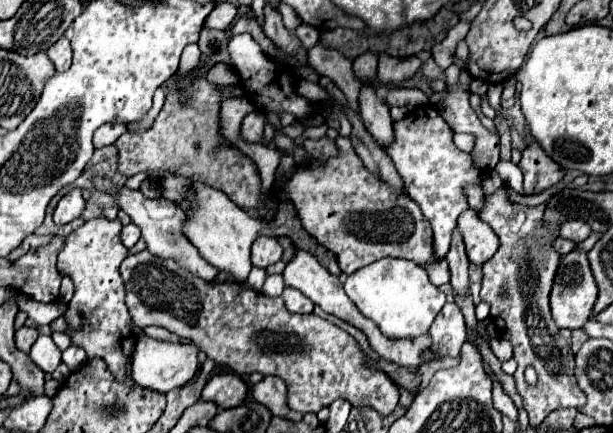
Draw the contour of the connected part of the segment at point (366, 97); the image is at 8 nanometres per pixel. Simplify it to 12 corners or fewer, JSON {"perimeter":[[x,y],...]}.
{"perimeter":[[374,86],[360,90],[360,118],[374,140],[394,142],[390,110]]}

